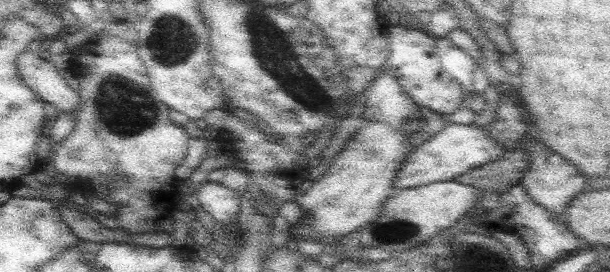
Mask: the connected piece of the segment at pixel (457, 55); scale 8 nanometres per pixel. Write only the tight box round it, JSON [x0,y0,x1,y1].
[437,37,478,96]

